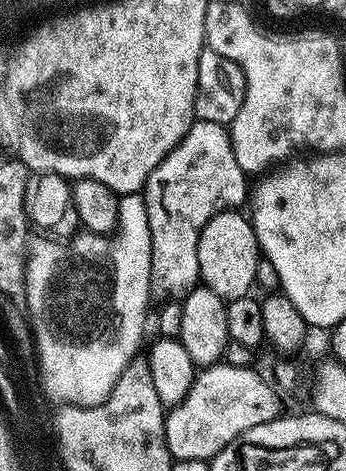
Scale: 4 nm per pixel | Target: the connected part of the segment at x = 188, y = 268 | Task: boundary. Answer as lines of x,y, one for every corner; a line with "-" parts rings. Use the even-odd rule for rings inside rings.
195,119
188,134
163,158
160,166
152,170
146,179
144,199
148,210
148,226
152,254
150,255
150,286
155,297
185,298
192,289
199,287
200,258
198,243
202,228
216,214
241,209
242,203
248,200
247,173
242,171
240,162
236,162
236,154
232,150
229,131
216,122
204,122

